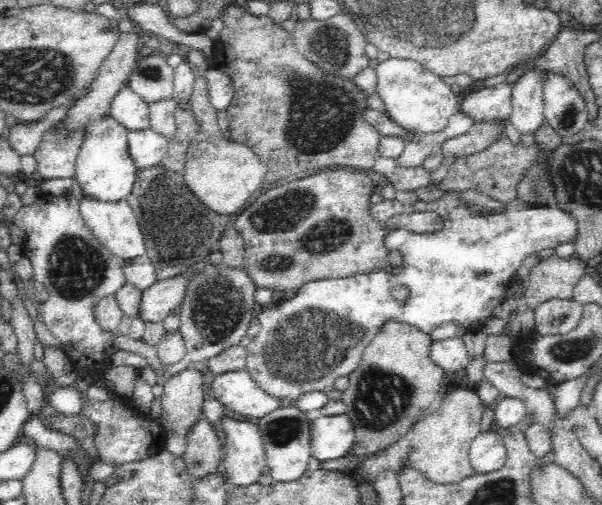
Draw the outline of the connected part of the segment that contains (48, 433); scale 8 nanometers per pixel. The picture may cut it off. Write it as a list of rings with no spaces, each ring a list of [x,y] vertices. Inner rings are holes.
[[[38,413],[32,414],[31,418],[21,428],[23,441],[29,441],[36,447],[43,447],[58,454],[86,454],[80,441],[57,430],[52,430],[43,423]]]

